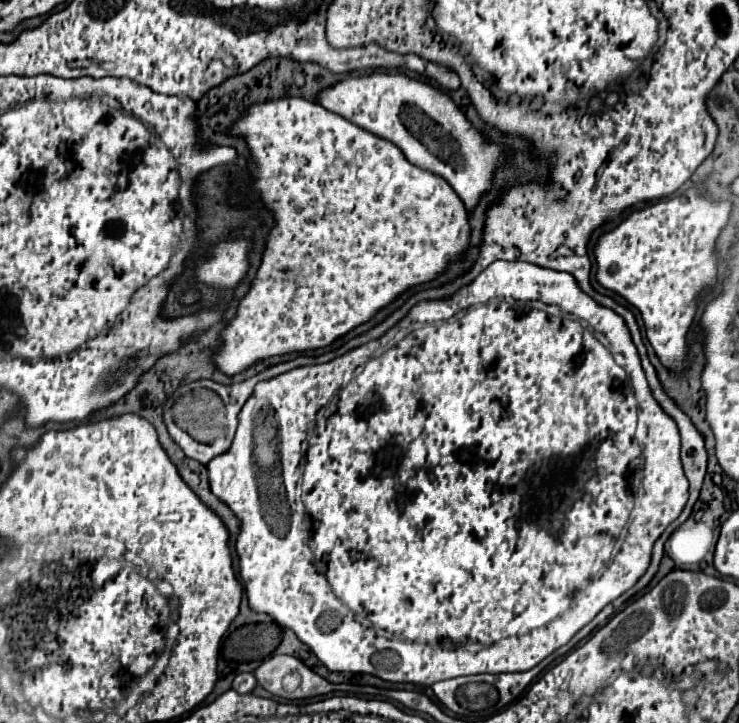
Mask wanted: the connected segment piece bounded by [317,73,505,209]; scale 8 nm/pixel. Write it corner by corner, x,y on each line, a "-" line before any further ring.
375,73
369,77
349,77
329,87
317,101
365,131
395,143
417,167
443,177
467,209
475,207
481,193
489,187
493,171
505,157
501,147
487,143
485,137
475,131
445,93
407,75

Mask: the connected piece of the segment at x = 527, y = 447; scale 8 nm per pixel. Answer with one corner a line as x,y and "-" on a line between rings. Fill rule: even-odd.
497,259
483,273
479,273
477,279
455,291
451,297
419,301
409,311
409,315
405,315
385,333
385,339
387,337
393,339
389,339
389,343
385,343
379,351
377,347
381,347
381,341
373,339
329,363
295,367
287,373
259,381
253,395
245,401
239,413
239,425
231,447
207,463
207,481
211,493
225,505
241,503
241,515
235,515
241,523
235,549
239,555
239,577
243,581
249,607
255,613
275,617
283,627
291,629
299,641
311,647
311,651
329,671
369,673
393,683
419,685
433,685
437,681
453,679
459,675
529,671
555,649
569,643
569,639
581,631
605,605
613,603
645,575
651,563
655,541
661,537
667,525
671,525
681,515
689,499
689,483
679,457
681,435
677,431
677,423
657,405
657,401
653,401
653,391
645,379
639,353
623,317
599,305
593,297
585,295
575,277
565,271
553,271
525,261
-
535,299
541,299
547,305
561,305
563,311
573,315
547,313
539,309
537,303
533,303
-
471,301
483,303
475,305
-
409,325
413,325
417,331
397,331
397,327
-
357,367
363,369
357,371
353,379
349,379
351,371
-
315,417
317,423
313,437
307,443
309,447
301,453
307,423
-
265,431
275,431
275,435
267,437
263,435
-
262,513
277,515
277,527
281,527
283,537
277,537
279,529
275,533
271,531
-
583,607
593,607
593,611
583,615

